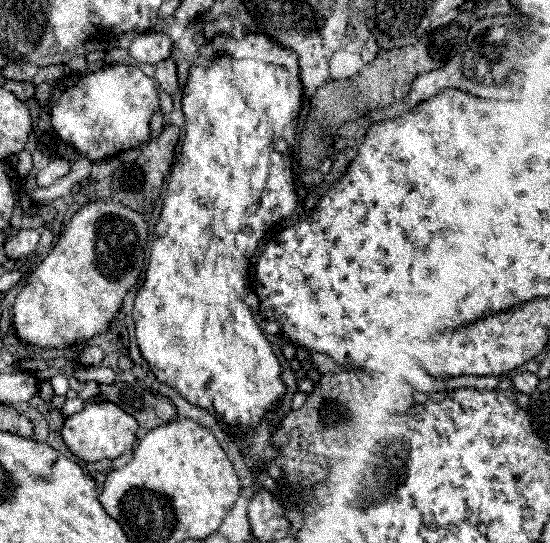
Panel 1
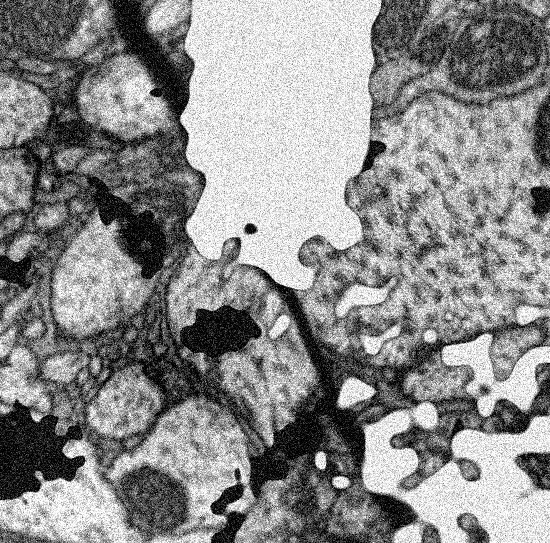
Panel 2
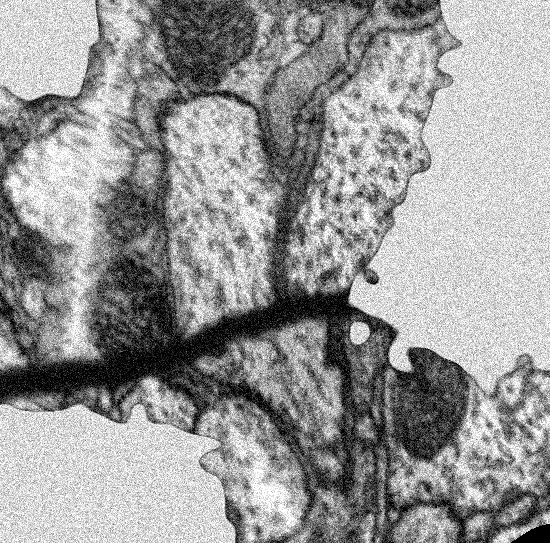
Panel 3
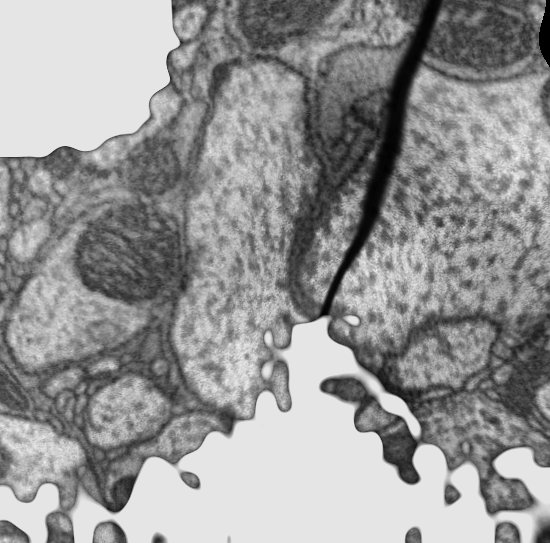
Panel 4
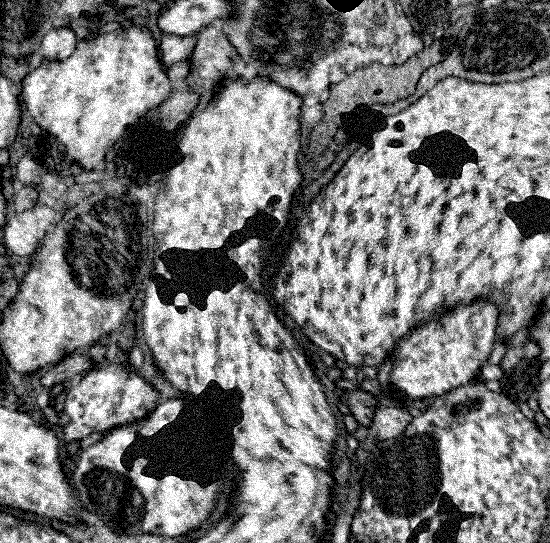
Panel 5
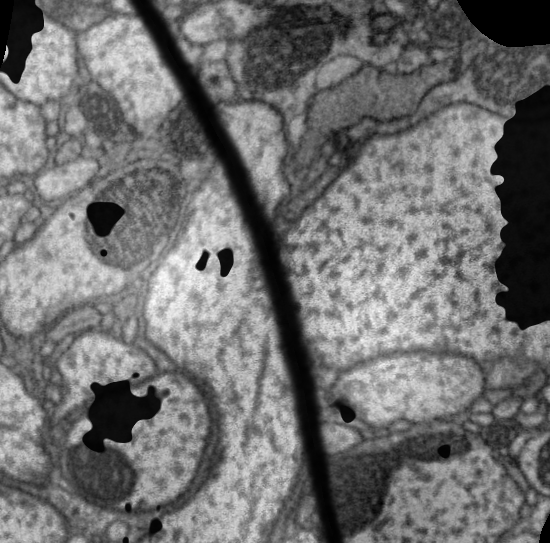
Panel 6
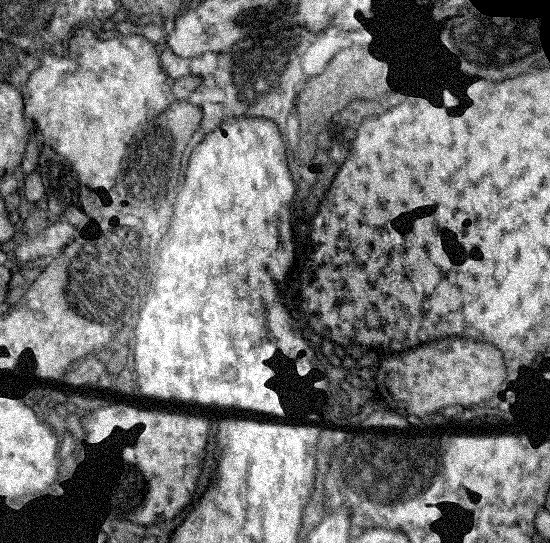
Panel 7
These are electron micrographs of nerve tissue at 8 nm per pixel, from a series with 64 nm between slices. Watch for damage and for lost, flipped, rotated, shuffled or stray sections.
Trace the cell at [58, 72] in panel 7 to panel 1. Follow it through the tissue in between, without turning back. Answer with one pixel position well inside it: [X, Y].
[100, 114]

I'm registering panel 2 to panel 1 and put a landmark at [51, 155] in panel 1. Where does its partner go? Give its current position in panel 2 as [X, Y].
[76, 138]

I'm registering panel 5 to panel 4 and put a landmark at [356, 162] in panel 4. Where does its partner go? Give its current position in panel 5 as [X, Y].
[335, 174]

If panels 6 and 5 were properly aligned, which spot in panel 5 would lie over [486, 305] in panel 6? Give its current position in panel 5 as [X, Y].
[490, 233]

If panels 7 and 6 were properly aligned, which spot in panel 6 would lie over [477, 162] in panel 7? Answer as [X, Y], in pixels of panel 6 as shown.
[478, 193]

